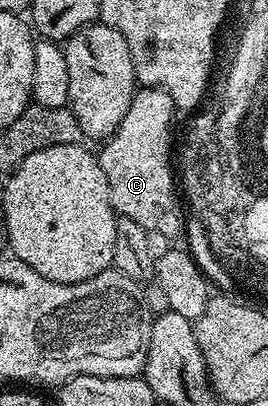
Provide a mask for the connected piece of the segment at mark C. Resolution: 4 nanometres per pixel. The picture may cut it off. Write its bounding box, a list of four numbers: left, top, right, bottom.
[97,86,184,240]

